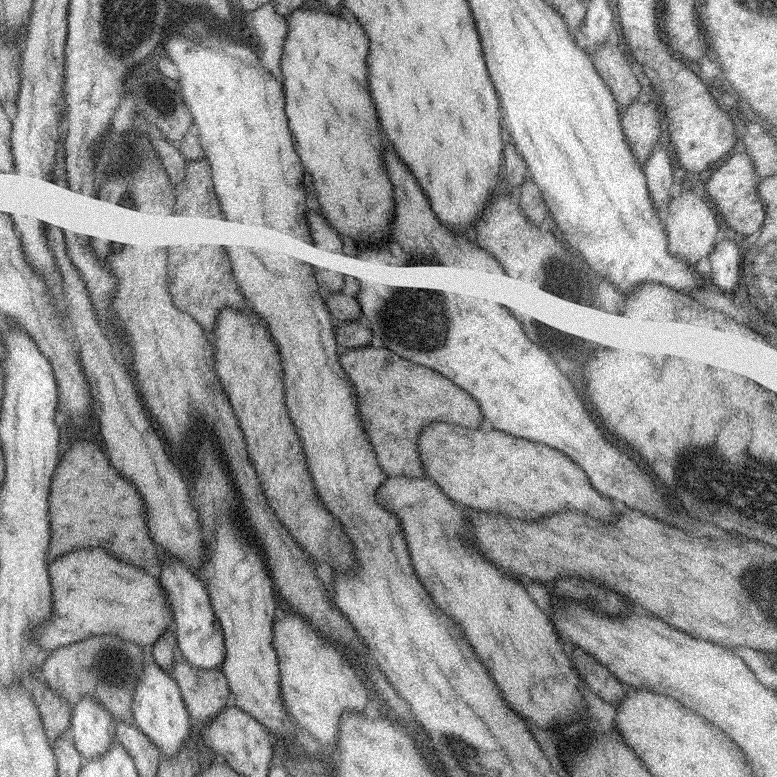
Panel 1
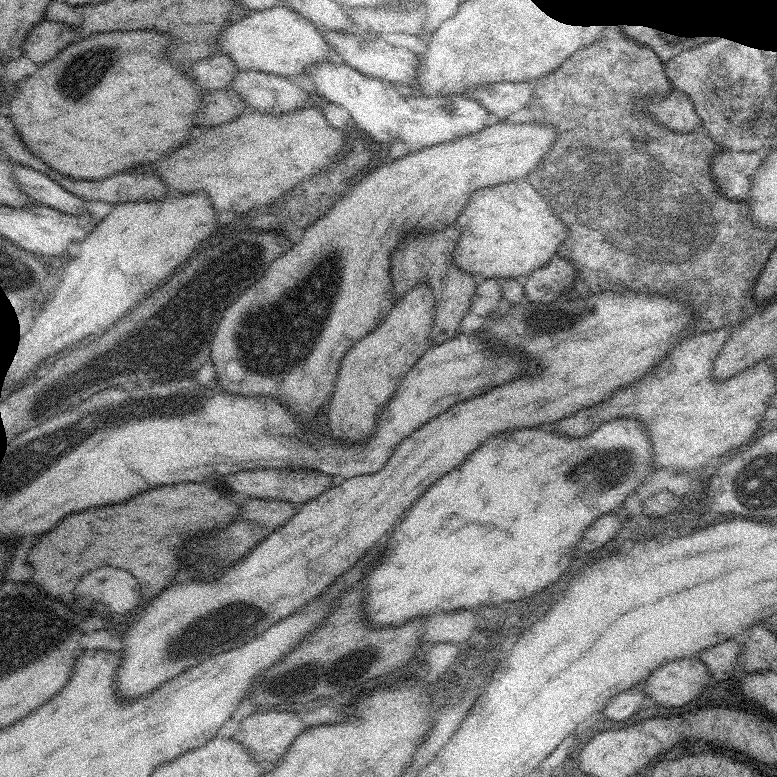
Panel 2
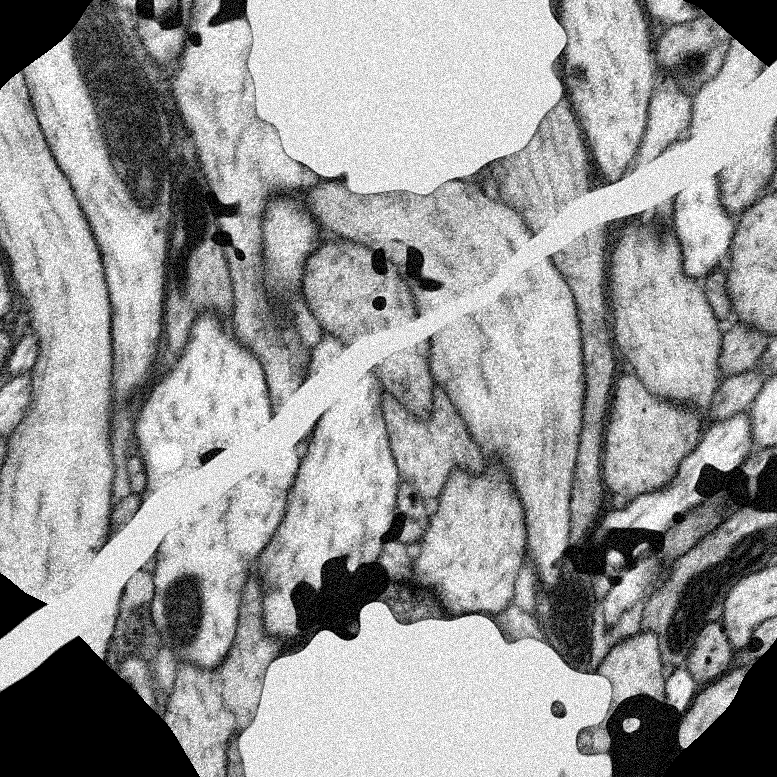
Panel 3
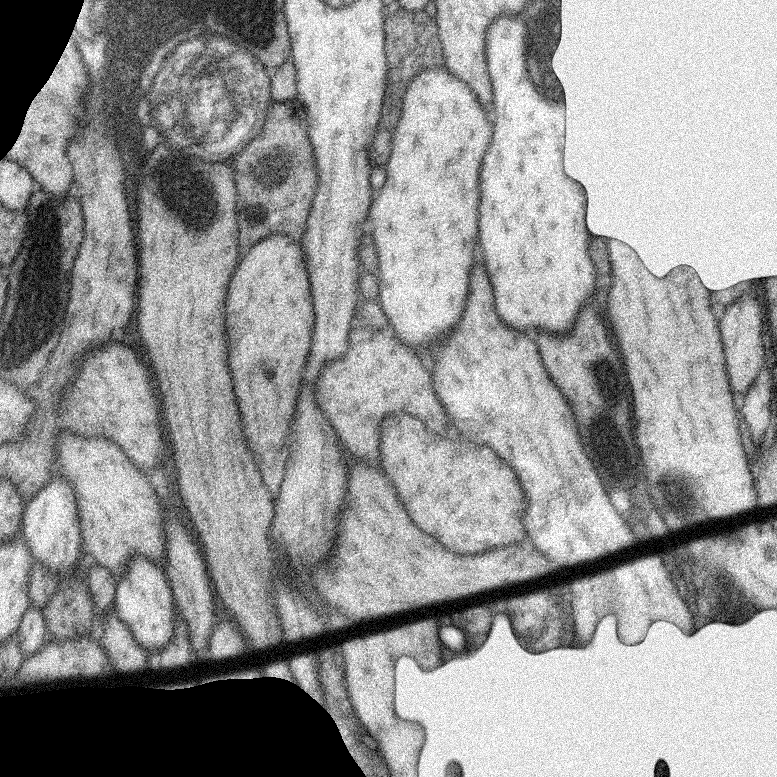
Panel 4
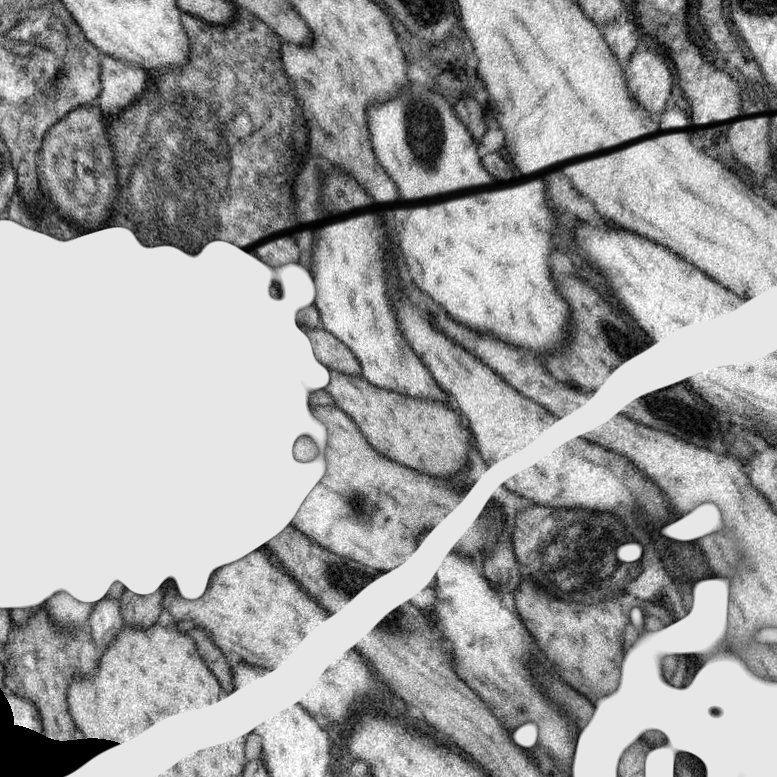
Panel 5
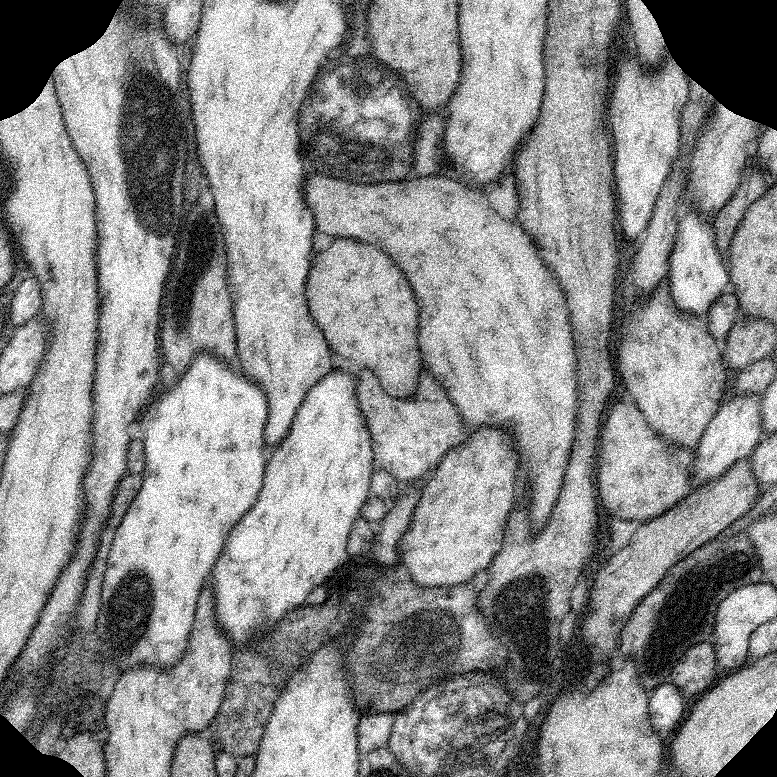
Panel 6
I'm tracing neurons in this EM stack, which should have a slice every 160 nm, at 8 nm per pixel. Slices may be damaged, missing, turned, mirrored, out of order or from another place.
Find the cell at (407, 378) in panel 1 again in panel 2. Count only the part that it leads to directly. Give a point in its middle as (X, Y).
(427, 259)

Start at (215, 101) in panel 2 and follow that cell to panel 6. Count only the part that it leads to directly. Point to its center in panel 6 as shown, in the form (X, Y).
(752, 338)

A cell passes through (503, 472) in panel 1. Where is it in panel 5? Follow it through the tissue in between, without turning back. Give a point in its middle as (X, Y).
(398, 429)

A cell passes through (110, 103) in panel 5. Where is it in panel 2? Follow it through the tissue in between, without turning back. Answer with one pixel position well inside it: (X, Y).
(732, 172)

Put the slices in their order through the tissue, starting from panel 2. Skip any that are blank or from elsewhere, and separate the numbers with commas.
2, 5, 3, 6, 4, 1

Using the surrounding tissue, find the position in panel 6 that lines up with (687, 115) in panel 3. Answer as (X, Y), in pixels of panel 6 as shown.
(722, 140)

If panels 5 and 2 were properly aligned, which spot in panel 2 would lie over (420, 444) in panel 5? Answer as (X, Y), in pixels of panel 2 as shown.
(349, 432)

